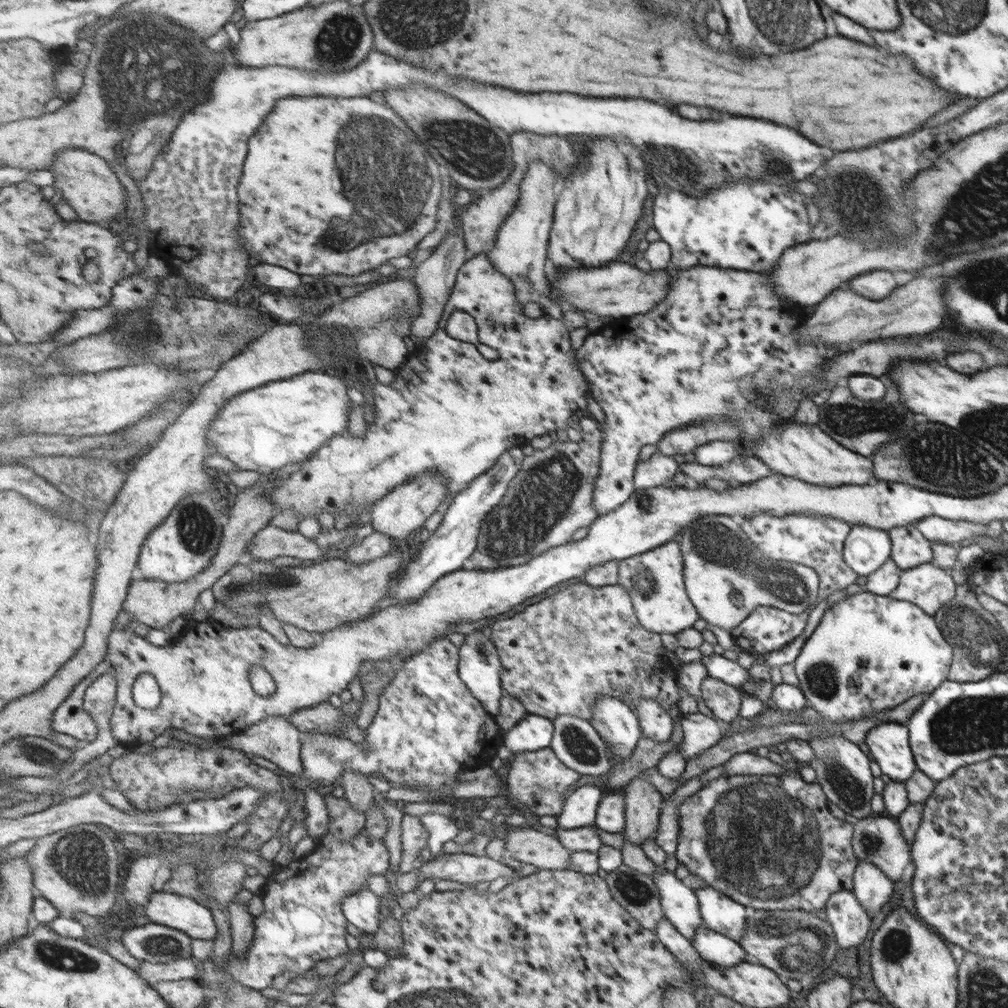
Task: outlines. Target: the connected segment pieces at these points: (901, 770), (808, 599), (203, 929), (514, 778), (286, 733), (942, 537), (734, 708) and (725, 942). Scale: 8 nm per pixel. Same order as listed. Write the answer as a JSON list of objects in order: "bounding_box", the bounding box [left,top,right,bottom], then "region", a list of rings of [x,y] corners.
[{"bounding_box":[864,723,917,781],"region":[[[901,723],[876,724],[865,733],[864,742],[880,771],[891,781],[906,781],[917,770],[909,752],[908,728]]]},{"bounding_box":[678,514,818,633],"region":[[[717,514],[700,516],[698,519],[693,520],[693,522],[690,522],[681,530],[681,540],[679,540],[678,549],[682,554],[682,577],[688,599],[695,607],[695,610],[697,611],[697,614],[699,614],[699,618],[701,618],[701,620],[705,620],[707,624],[710,624],[715,628],[719,627],[720,629],[723,629],[726,633],[730,633],[731,628],[738,627],[738,625],[742,623],[742,620],[758,606],[771,605],[773,608],[782,609],[783,611],[790,612],[791,614],[799,614],[801,611],[806,610],[807,606],[813,603],[815,596],[817,596],[818,579],[813,569],[801,564],[790,563],[789,561],[779,560],[771,562],[769,559],[765,559],[765,557],[761,556],[760,550],[756,547],[756,545],[751,542],[748,536],[742,531],[737,519]]]},{"bounding_box":[139,888,219,939],"region":[[[168,888],[155,892],[139,913],[151,923],[182,930],[191,938],[214,939],[219,930],[211,910],[193,898],[172,893]]]},{"bounding_box":[506,747,579,817],"region":[[[551,747],[542,748],[541,751],[517,752],[510,764],[506,792],[514,806],[527,808],[538,817],[560,815],[564,809],[563,794],[575,786],[579,775]]]},{"bounding_box":[227,716,304,775],"region":[[[268,716],[262,722],[254,724],[245,731],[227,737],[228,747],[241,750],[251,756],[261,756],[275,763],[281,770],[293,775],[300,775],[304,771],[302,763],[303,733],[289,722],[287,716]]]},{"bounding_box":[913,515,989,544],"region":[[[929,515],[913,523],[927,540],[936,543],[954,544],[968,542],[973,535],[989,534],[987,524],[975,524],[964,520],[947,520],[940,516]]]},{"bounding_box":[700,676,741,722],"region":[[[706,676],[700,683],[701,697],[711,714],[723,722],[731,722],[740,711],[741,691],[722,680]]]},{"bounding_box":[690,925,752,968],"region":[[[704,925],[695,929],[690,943],[699,957],[713,968],[731,968],[739,962],[752,961],[734,940]]]}]

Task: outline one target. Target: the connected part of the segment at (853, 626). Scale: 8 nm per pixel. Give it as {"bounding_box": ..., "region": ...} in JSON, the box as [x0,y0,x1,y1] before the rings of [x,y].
{"bounding_box":[792,591,951,723],"region":[[[864,591],[845,596],[836,603],[833,603],[828,609],[825,608],[818,623],[809,638],[803,642],[799,654],[792,664],[798,678],[798,687],[806,698],[807,704],[817,710],[822,718],[825,718],[825,721],[839,723],[859,720],[859,718],[863,718],[863,716],[869,714],[871,711],[883,711],[891,709],[899,703],[905,703],[912,696],[926,696],[931,691],[934,691],[935,687],[939,687],[943,683],[943,680],[947,680],[947,668],[949,668],[949,662],[951,662],[951,648],[943,640],[943,636],[941,636],[939,628],[935,626],[931,614],[923,612],[915,604],[903,600],[893,600],[891,597],[879,596],[869,591]]]}

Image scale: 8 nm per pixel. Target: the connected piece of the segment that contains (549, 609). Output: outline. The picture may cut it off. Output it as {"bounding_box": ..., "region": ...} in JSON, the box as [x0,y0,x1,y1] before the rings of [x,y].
{"bounding_box":[490,582,679,721],"region":[[[579,582],[539,604],[529,606],[512,618],[495,620],[491,624],[490,638],[497,645],[503,663],[501,678],[505,694],[516,696],[529,713],[552,721],[561,715],[588,721],[597,695],[617,697],[627,705],[631,701],[634,704],[639,697],[655,699],[667,711],[679,698],[673,670],[669,670],[657,654],[661,646],[659,636],[639,626],[629,595],[619,584],[592,587]]]}

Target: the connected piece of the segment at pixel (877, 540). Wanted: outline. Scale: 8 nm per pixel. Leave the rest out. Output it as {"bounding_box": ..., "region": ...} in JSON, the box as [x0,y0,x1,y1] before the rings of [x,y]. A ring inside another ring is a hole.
{"bounding_box":[842,523,890,576],"region":[[[865,523],[850,525],[842,545],[842,557],[859,576],[867,576],[890,558],[889,535]]]}

